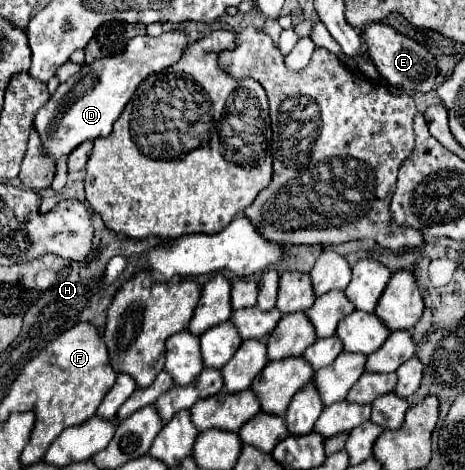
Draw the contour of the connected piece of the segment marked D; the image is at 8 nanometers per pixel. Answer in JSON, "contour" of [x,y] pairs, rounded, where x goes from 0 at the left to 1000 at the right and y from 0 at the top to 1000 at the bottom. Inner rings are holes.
{"contour":[[[383,66],[348,70],[344,79],[305,74],[288,79],[267,113],[176,138],[163,160],[155,160],[142,177],[129,177],[95,232],[77,240],[73,274],[86,287],[90,326],[103,330],[112,347],[125,347],[133,330],[146,334],[172,304],[189,296],[202,300],[211,291],[232,291],[241,283],[245,257],[258,249],[267,223],[280,215],[301,172],[374,138],[396,113],[400,96],[400,74]]]}

